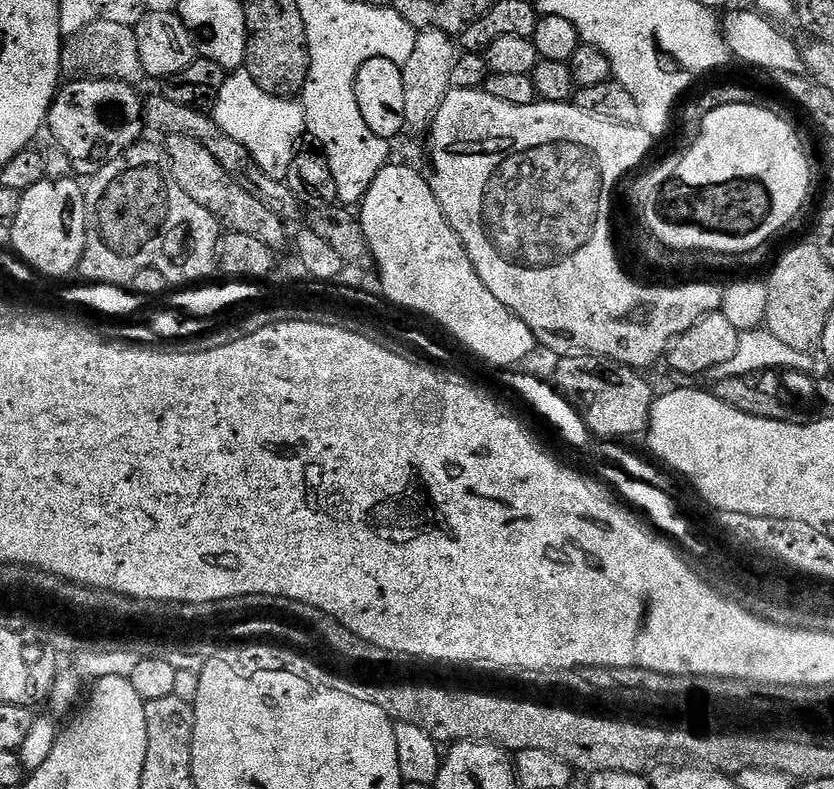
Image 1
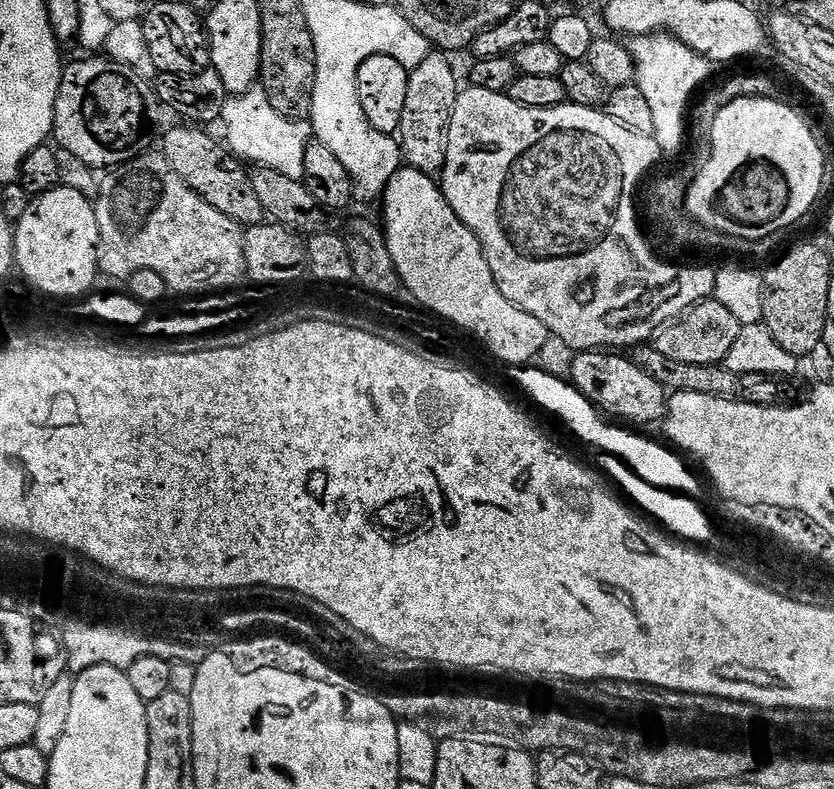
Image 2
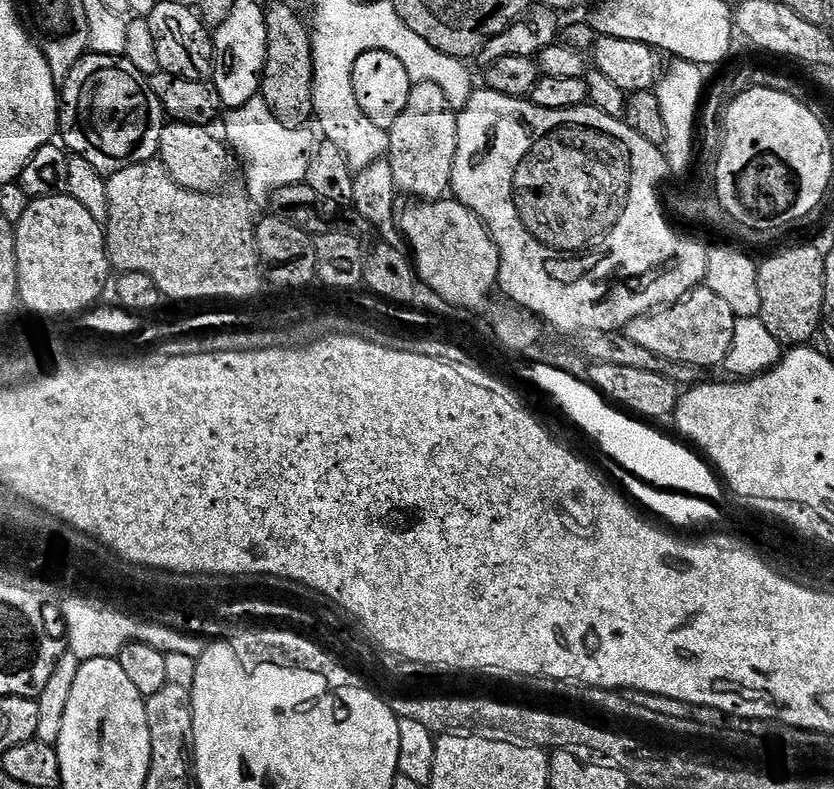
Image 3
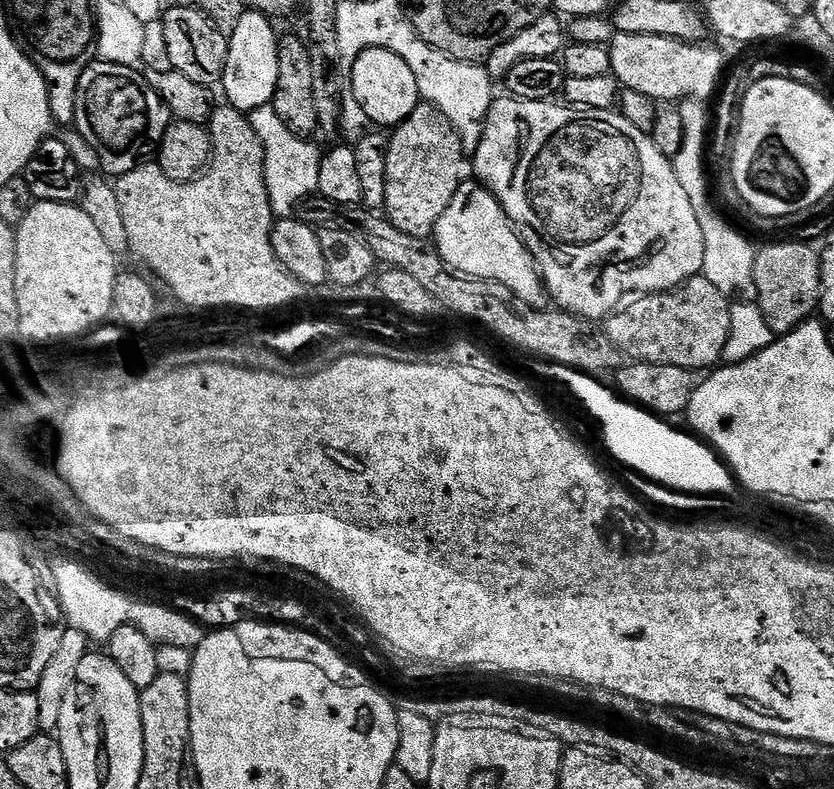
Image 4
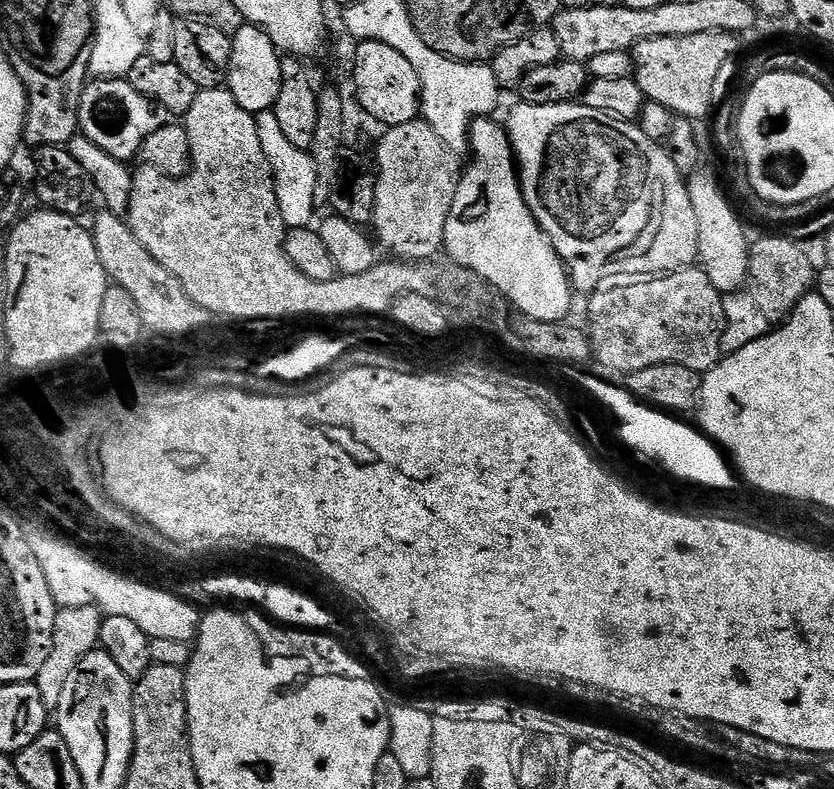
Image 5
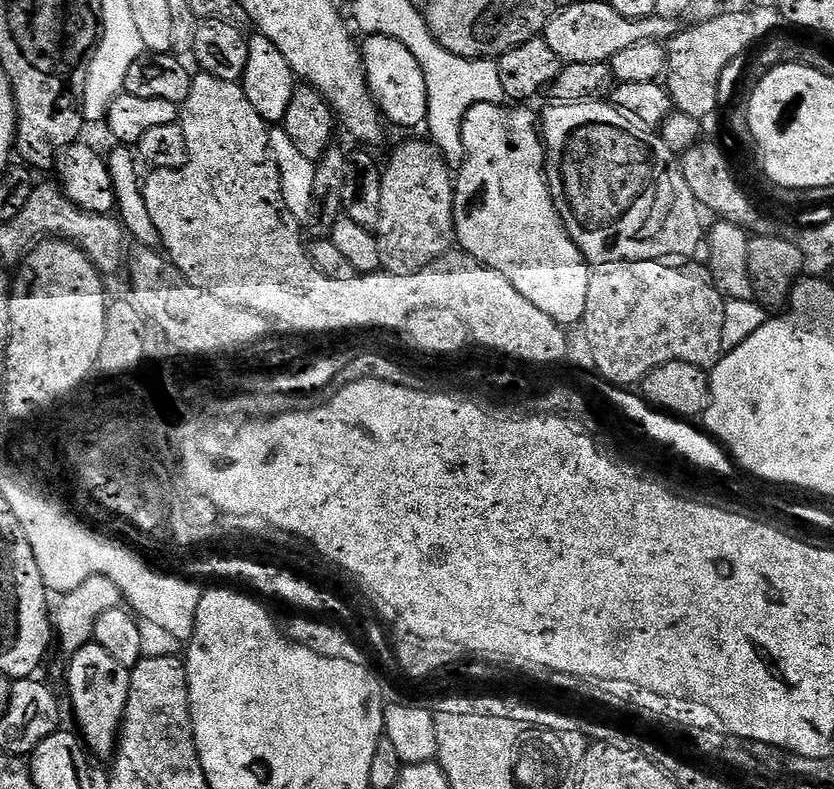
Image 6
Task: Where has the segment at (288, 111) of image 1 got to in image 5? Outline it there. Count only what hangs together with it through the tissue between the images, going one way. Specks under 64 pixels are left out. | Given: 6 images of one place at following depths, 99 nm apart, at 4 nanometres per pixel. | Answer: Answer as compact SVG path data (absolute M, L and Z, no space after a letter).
M275 111L259 113L256 116L256 125L258 126L258 136L262 138L262 150L272 167L272 177L278 194L278 206L282 210L285 229L313 227L314 221L317 219L318 170L314 166L311 151L294 146L294 142L290 142L290 138L286 138L286 133L283 132L282 125L278 123Z

